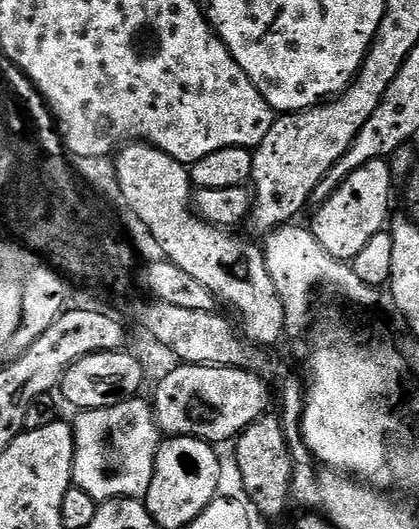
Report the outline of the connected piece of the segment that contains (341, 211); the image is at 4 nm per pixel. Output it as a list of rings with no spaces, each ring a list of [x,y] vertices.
[[[385,160],[373,161],[348,175],[344,183],[328,198],[323,205],[317,206],[313,211],[314,225],[312,232],[332,255],[341,261],[353,262],[356,255],[366,244],[372,235],[383,232],[391,220],[390,213],[390,177],[392,178],[392,169]]]

